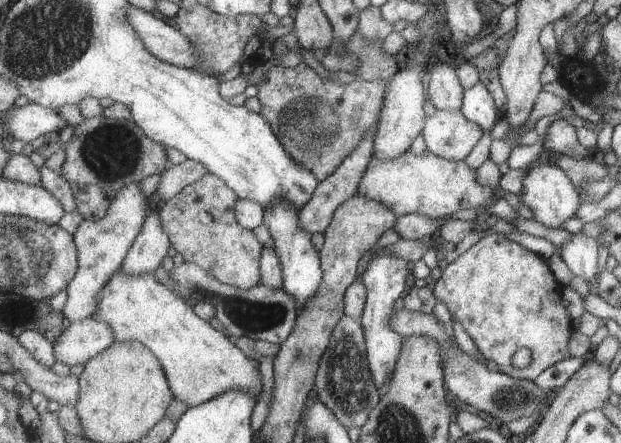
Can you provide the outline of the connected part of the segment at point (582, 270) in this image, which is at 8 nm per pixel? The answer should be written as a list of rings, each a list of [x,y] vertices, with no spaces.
[[[581,232],[572,234],[567,244],[561,246],[562,260],[574,275],[588,283],[591,289],[597,284],[599,274],[599,243],[596,238]]]

